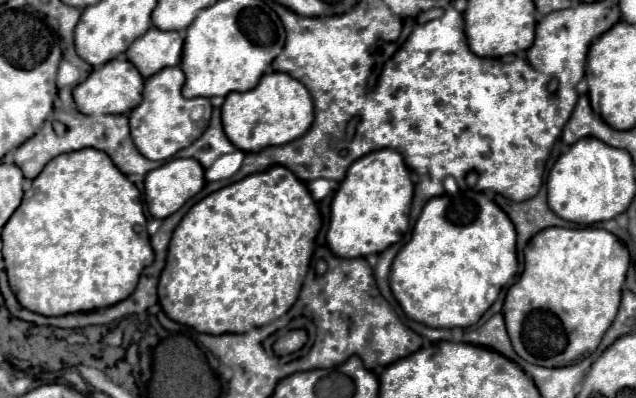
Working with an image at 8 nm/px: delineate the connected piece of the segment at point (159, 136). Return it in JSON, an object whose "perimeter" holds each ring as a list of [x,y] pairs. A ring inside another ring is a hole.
{"perimeter":[[[164,68],[162,72],[146,78],[144,100],[130,112],[130,132],[136,148],[148,160],[168,160],[182,148],[190,146],[206,130],[212,114],[212,104],[208,98],[184,98],[184,72],[174,68]],[[192,108],[202,108],[202,112],[192,112]]]}

